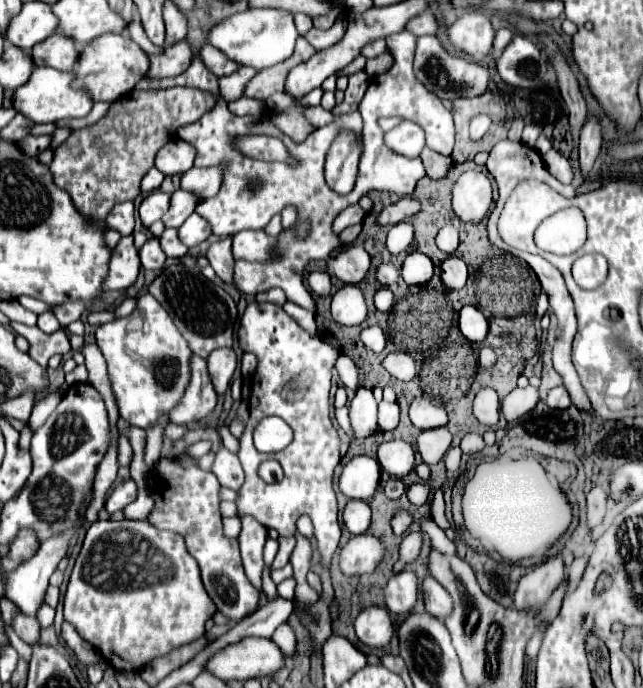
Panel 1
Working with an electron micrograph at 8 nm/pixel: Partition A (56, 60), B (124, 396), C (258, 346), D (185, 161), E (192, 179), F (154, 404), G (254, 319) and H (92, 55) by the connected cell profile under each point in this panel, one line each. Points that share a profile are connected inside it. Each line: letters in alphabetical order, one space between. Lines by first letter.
A
B F
C G
D
E
H

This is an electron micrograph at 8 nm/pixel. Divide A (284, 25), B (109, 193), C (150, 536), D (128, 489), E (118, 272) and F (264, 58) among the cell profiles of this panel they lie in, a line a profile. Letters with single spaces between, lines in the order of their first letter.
A F
B
C
D
E

